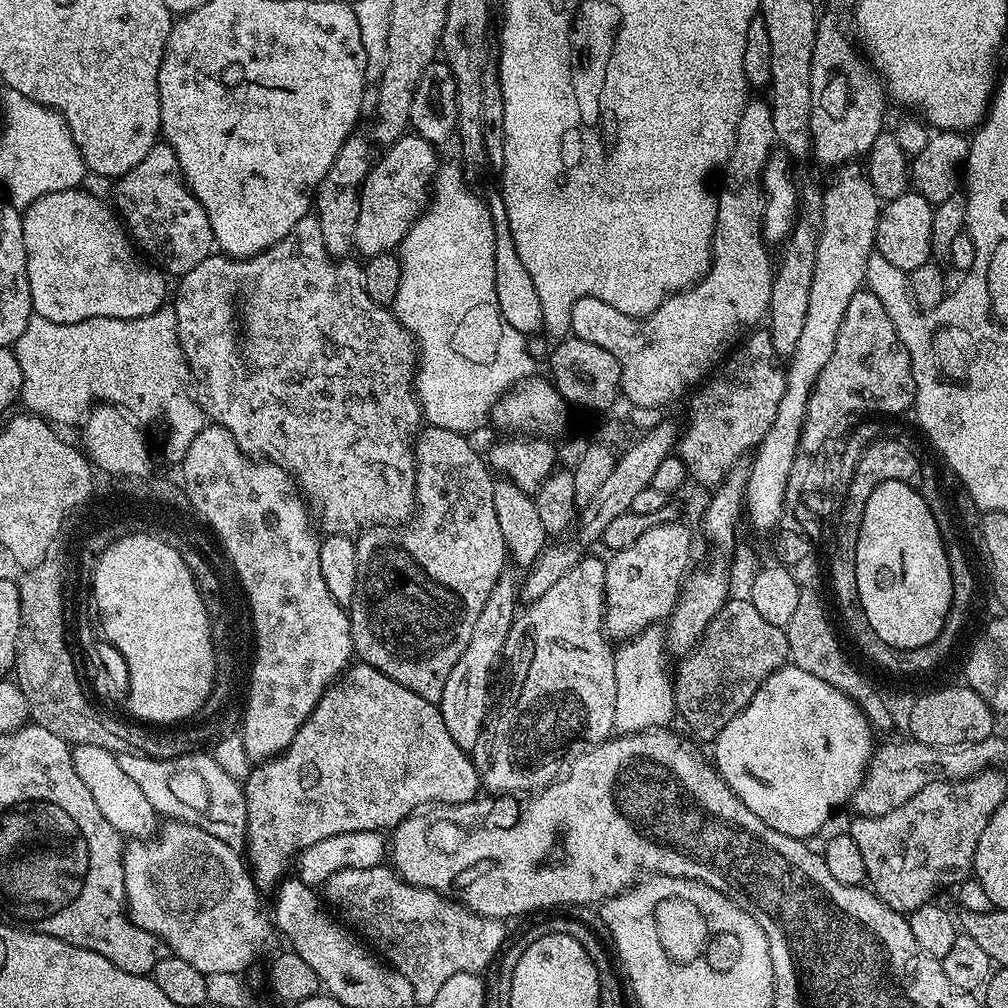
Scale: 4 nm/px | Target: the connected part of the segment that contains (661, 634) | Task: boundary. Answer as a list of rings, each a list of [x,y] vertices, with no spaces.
[[[653,626],[625,640],[615,649],[614,682],[618,686],[618,698],[614,698],[614,729],[617,733],[647,732],[650,728],[671,725],[676,703],[671,681],[664,674],[666,657],[666,632]]]

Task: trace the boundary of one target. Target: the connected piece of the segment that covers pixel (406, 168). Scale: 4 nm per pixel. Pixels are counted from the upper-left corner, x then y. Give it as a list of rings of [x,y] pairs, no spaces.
[[[405,134],[383,149],[384,157],[373,163],[360,188],[358,227],[354,229],[354,248],[367,258],[395,253],[406,238],[410,226],[428,206],[438,171],[437,145],[415,134]]]

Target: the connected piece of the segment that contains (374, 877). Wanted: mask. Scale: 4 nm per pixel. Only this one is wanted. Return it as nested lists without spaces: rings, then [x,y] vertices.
[[[391,866],[363,868],[362,870],[353,868],[338,870],[338,874],[331,876],[322,885],[322,896],[357,933],[364,932],[363,939],[391,967],[395,968],[398,974],[402,974],[402,978],[406,978],[406,982],[410,982],[410,986],[414,986],[414,998],[417,1005],[420,1006],[423,1004],[430,1006],[434,1002],[434,997],[438,995],[438,989],[449,978],[454,978],[454,974],[483,973],[483,968],[488,963],[489,967],[497,959],[498,953],[506,944],[506,939],[504,940],[505,921],[480,916],[455,899],[449,898],[445,893],[435,892],[429,888],[419,888],[417,884],[408,884],[396,875],[396,869]]]

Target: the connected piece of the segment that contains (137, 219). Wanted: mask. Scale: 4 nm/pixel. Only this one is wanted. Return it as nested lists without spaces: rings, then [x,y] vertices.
[[[156,143],[150,154],[146,154],[146,158],[142,158],[142,162],[134,166],[134,170],[119,177],[115,184],[115,211],[128,235],[138,245],[139,251],[155,267],[169,277],[179,278],[194,270],[198,262],[213,255],[210,218],[206,218],[206,210],[185,184],[178,158],[169,144]]]

